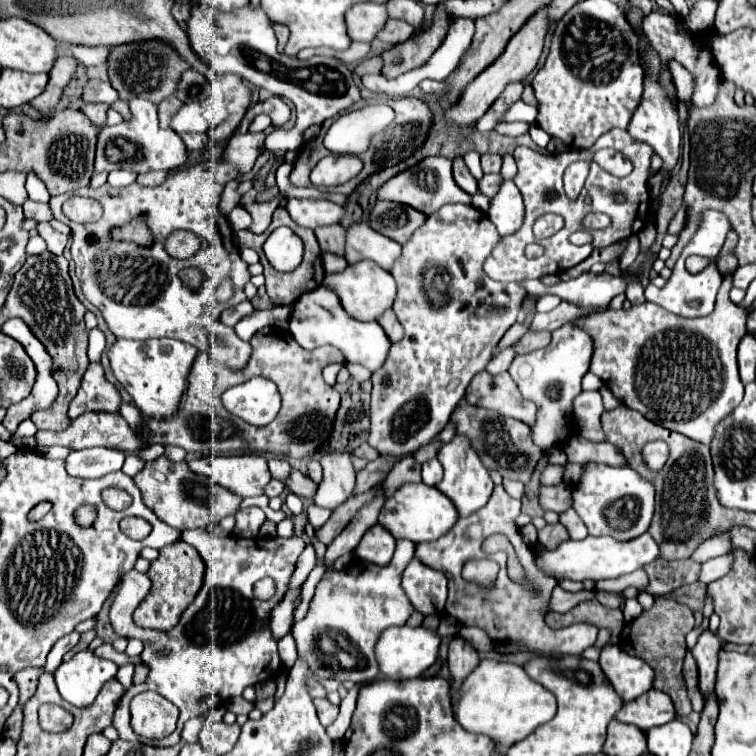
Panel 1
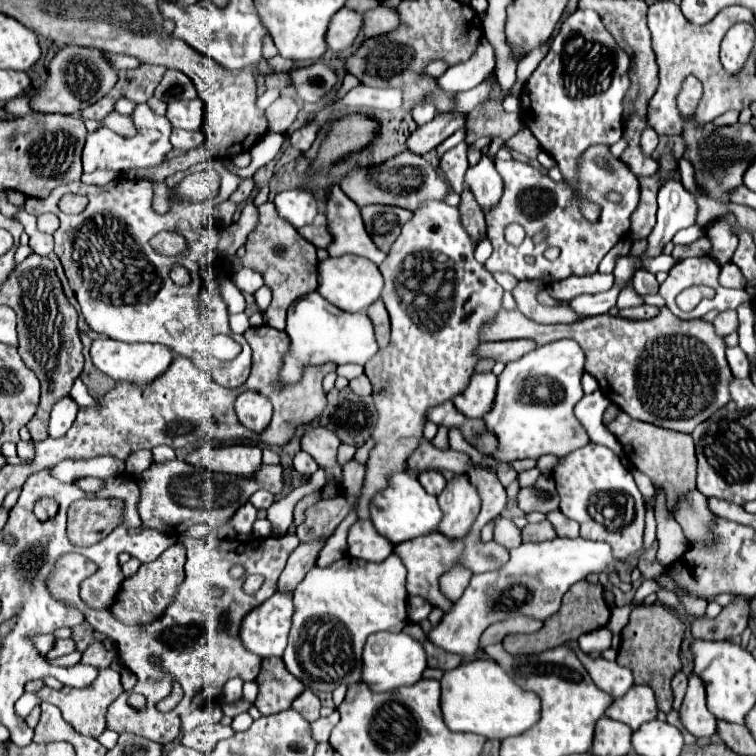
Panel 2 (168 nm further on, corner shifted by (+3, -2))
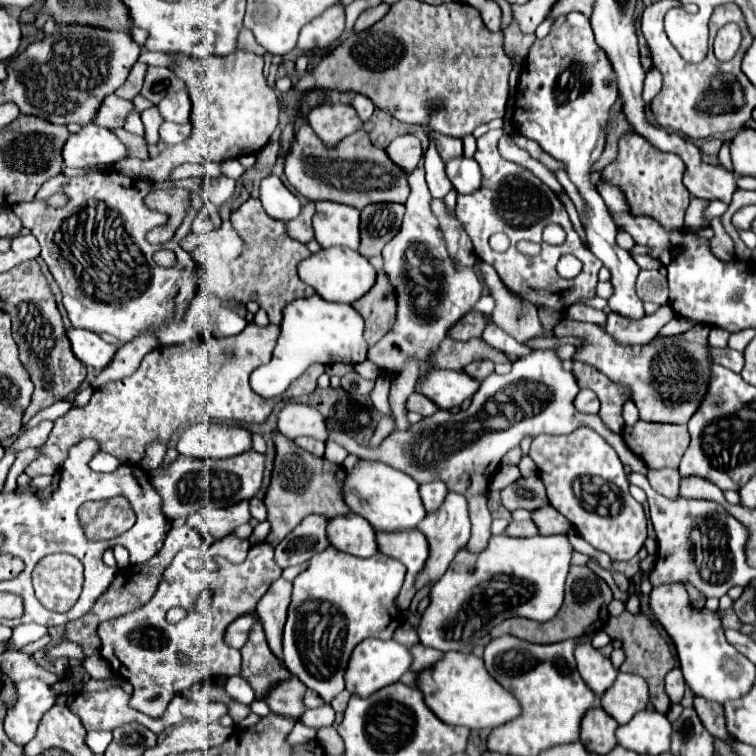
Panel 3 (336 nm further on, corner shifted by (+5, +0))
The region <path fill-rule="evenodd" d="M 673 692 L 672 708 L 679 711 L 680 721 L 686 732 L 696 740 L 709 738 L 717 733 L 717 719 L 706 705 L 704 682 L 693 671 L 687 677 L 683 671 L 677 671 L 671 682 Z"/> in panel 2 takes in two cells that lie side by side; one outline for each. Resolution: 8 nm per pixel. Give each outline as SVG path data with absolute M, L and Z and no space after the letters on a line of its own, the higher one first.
M677 671L677 673L674 674L671 682L671 688L673 692L672 708L674 711L680 710L681 703L683 702L684 696L686 694L687 685L688 677L683 671Z
M693 671L688 677L687 690L679 713L684 729L696 740L709 738L717 733L717 719L706 705L704 682Z

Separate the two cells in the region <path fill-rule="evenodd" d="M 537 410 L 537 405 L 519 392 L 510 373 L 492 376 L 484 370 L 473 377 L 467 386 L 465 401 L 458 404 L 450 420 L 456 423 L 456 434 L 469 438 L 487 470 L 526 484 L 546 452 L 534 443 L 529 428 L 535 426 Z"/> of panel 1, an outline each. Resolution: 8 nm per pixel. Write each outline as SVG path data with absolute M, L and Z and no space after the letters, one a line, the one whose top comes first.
M486 370L477 373L467 386L465 402L521 421L529 427L536 423L537 405L523 397L508 372L495 376Z
M465 401L458 404L450 420L456 423L456 434L469 438L486 469L498 472L502 478L520 481L523 484L529 483L538 463L544 459L546 450L534 443L526 423L503 417L484 407L469 405Z

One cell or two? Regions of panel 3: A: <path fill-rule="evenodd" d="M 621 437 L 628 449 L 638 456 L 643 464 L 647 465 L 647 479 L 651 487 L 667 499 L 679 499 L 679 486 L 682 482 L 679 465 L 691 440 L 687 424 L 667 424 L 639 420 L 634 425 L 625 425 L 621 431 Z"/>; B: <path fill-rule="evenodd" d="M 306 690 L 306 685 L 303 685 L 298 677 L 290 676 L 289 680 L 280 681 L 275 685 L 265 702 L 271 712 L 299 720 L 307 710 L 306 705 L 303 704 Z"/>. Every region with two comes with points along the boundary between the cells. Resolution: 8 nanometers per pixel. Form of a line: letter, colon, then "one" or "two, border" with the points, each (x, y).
A: two, border (648, 469), (668, 467), (678, 470)
B: one

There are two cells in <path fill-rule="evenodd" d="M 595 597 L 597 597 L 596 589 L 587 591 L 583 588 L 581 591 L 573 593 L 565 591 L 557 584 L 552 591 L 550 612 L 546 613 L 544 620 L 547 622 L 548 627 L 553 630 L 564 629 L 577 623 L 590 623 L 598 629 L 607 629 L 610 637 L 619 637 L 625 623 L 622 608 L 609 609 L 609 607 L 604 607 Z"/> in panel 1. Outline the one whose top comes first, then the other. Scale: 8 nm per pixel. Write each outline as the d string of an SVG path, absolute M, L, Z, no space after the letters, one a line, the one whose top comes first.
M557 584L552 591L550 610L557 613L566 613L571 608L579 605L580 602L596 600L595 597L597 597L596 589L587 591L587 589L583 588L581 591L573 593L565 591Z
M597 600L580 602L566 613L550 610L546 613L544 620L553 630L564 629L577 623L590 623L598 629L607 629L610 637L619 637L625 623L622 608L609 609Z

